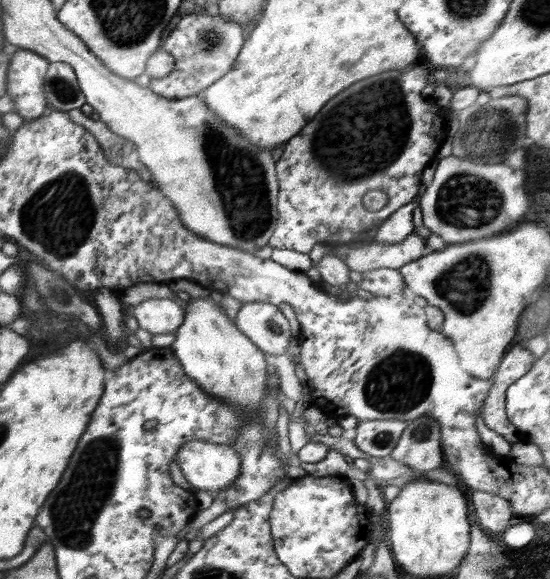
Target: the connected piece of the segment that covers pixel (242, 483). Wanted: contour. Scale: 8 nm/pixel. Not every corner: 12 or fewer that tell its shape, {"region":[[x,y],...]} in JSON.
{"region":[[184,303],[170,346],[185,374],[242,411],[240,474],[191,529],[284,480],[264,426],[270,366],[224,309]]}

